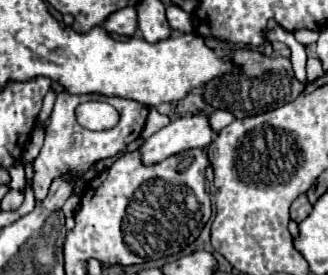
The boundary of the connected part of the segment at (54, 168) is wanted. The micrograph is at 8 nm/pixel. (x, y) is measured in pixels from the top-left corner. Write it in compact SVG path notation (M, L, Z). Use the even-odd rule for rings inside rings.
M66 89L60 91L58 97L56 97L56 103L54 103L54 111L52 111L48 123L46 123L46 139L44 139L42 151L38 153L38 157L32 163L34 165L32 191L34 191L36 201L40 203L46 197L48 187L50 187L50 183L52 183L54 177L58 177L58 175L62 175L66 171L82 173L84 169L88 169L88 165L124 151L128 143L132 143L134 139L140 137L140 131L142 131L142 127L146 123L146 117L148 117L148 107L140 105L138 101L132 101L132 99L104 97L104 95L96 95L96 93L74 95L74 93L68 93ZM88 99L104 101L116 107L116 111L120 113L118 125L112 127L112 129L108 129L108 131L90 131L90 129L84 129L82 125L78 125L78 121L74 117L74 109L80 103L88 101Z

